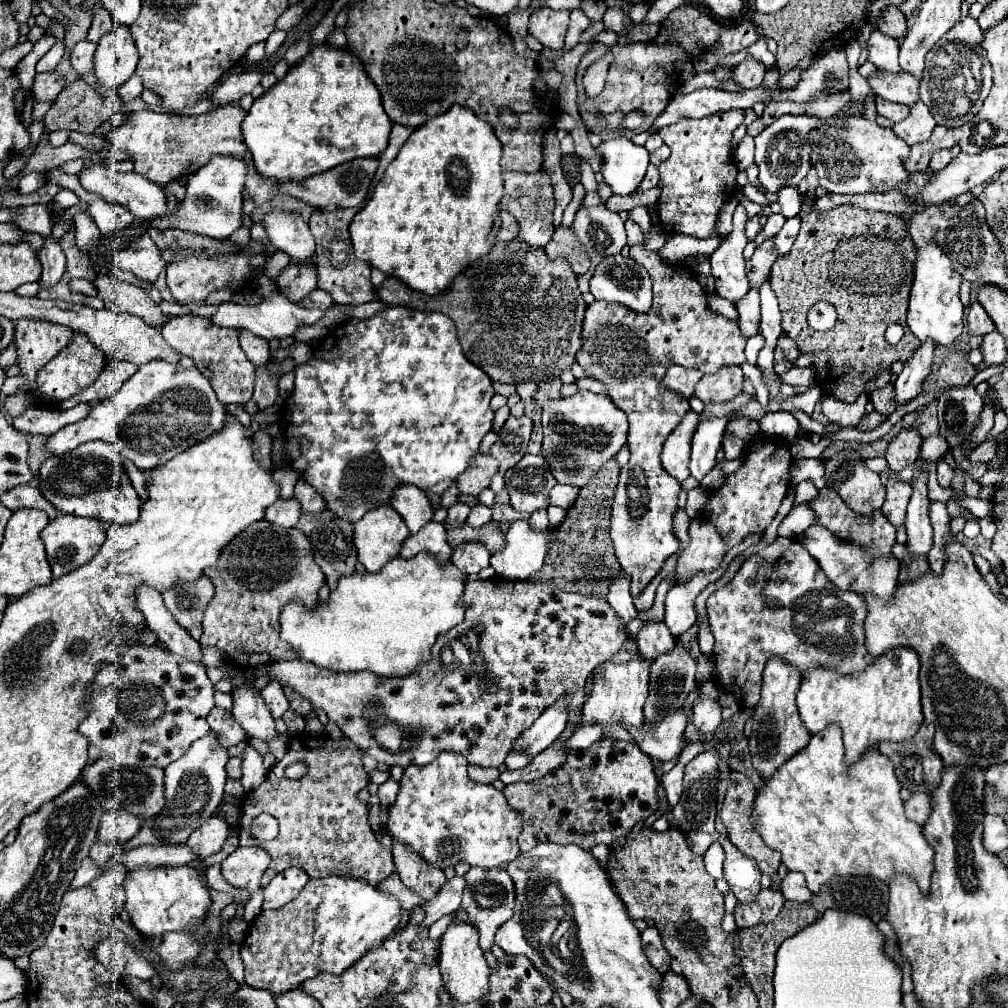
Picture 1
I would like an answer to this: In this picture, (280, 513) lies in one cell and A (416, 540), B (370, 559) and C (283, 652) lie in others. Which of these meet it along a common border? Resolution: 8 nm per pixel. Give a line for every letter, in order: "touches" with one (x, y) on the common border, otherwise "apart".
A: apart
B: apart
C: touches (278, 524)

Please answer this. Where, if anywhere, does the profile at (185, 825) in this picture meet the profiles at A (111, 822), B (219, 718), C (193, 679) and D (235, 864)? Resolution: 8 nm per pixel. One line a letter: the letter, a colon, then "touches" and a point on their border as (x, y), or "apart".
A: touches (136, 834)
B: touches (217, 740)
C: touches (186, 750)
D: apart

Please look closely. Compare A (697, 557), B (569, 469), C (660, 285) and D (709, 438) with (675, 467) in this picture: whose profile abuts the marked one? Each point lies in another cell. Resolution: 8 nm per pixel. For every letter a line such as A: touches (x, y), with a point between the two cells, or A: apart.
A: apart
B: apart
C: touches (662, 450)
D: touches (691, 448)

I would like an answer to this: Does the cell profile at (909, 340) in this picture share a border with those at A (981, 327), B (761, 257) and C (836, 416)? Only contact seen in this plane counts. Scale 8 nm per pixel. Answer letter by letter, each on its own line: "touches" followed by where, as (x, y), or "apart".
A: apart
B: touches (772, 266)
C: touches (840, 399)

